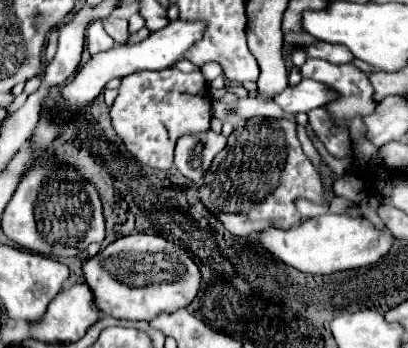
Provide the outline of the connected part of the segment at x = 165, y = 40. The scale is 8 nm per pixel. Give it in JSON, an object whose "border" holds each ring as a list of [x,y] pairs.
{"border":[[[177,19],[177,21],[169,23],[165,29],[159,29],[157,33],[151,33],[141,43],[135,43],[135,45],[115,45],[113,49],[109,49],[105,53],[93,55],[91,61],[85,63],[77,71],[75,79],[65,85],[65,89],[63,89],[63,101],[65,101],[65,105],[69,109],[81,109],[81,107],[85,107],[89,101],[93,101],[101,93],[101,89],[105,87],[105,83],[109,79],[113,79],[113,77],[125,77],[125,75],[135,73],[139,69],[159,71],[159,69],[171,67],[177,59],[183,59],[183,53],[197,39],[201,39],[203,29],[205,29],[205,25],[201,21],[181,21],[181,19]]]}

